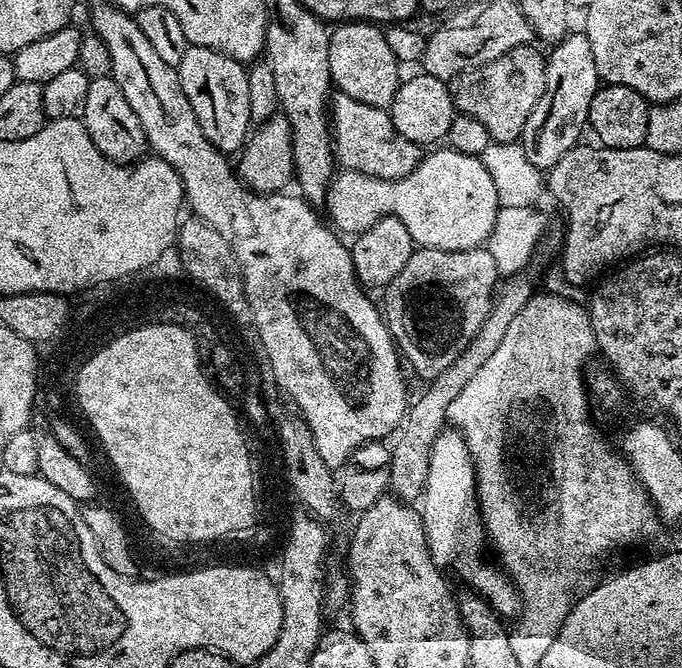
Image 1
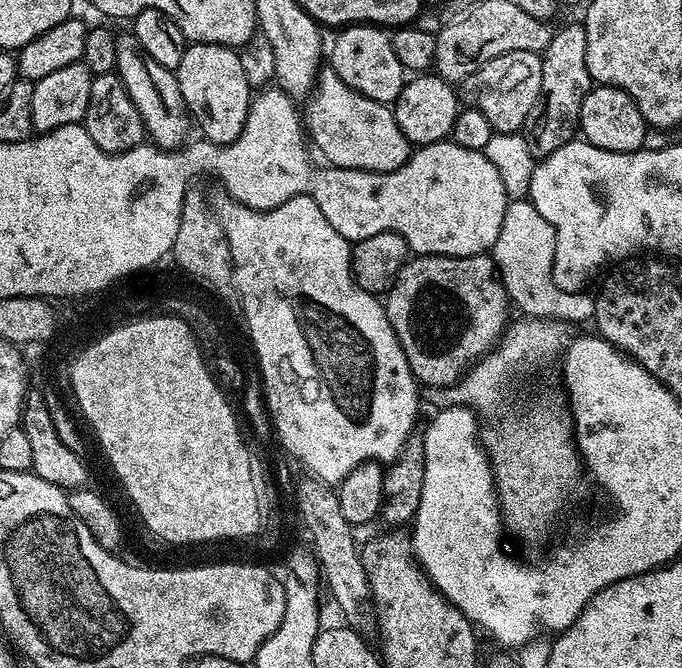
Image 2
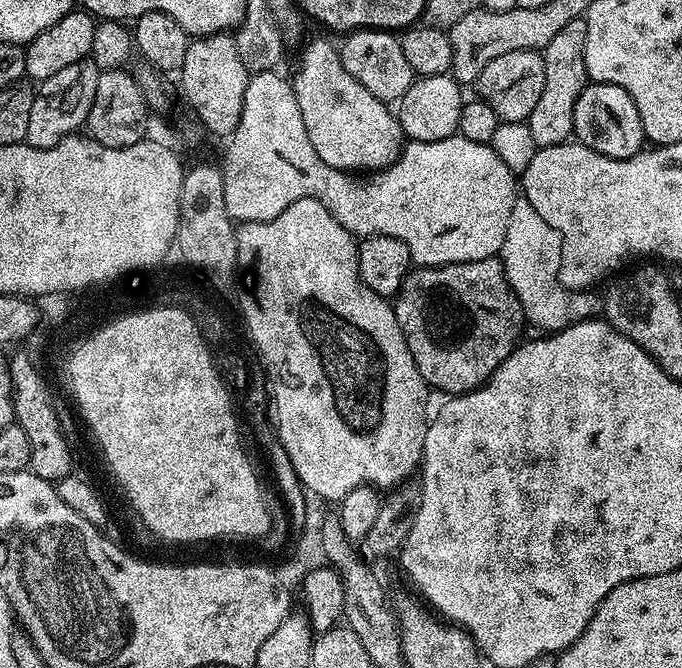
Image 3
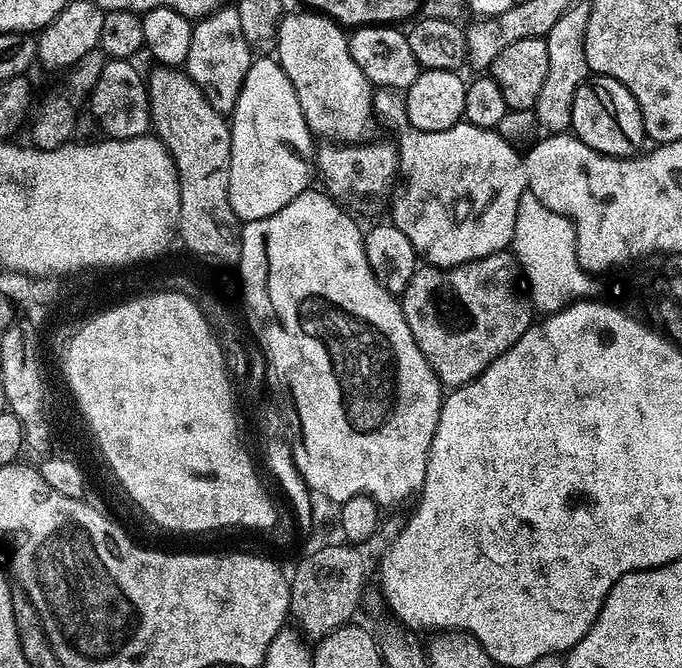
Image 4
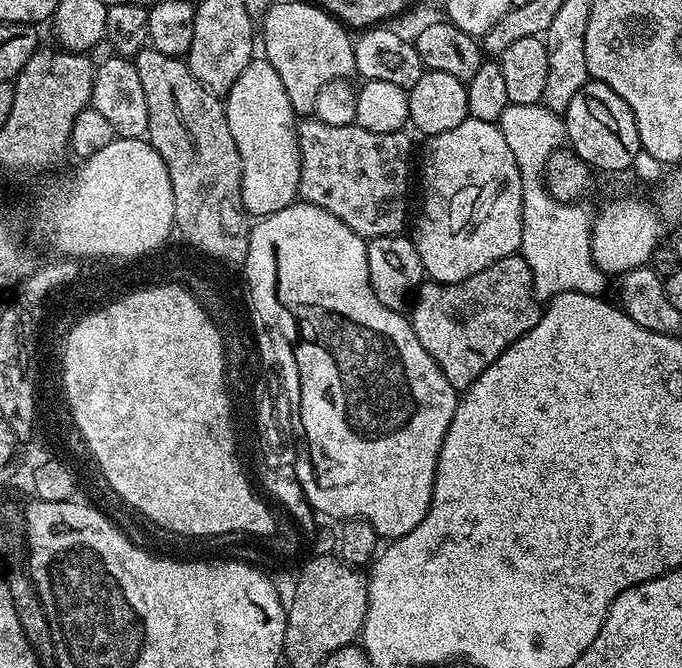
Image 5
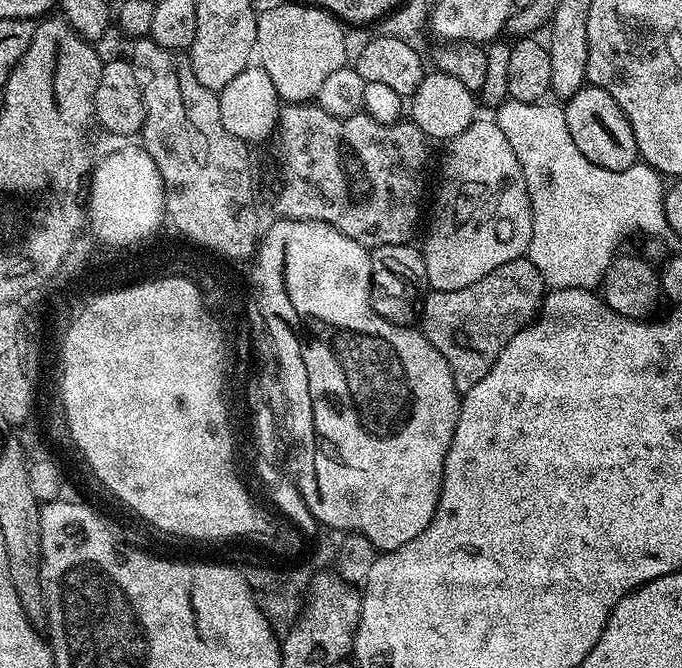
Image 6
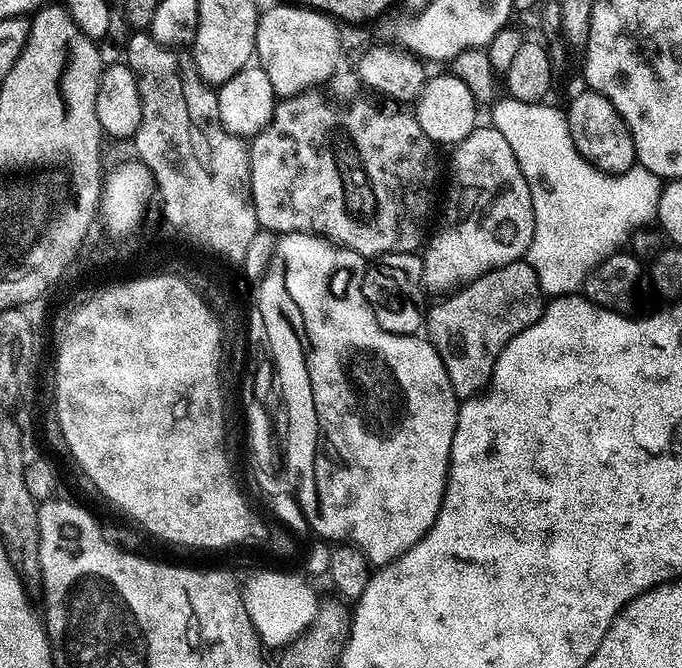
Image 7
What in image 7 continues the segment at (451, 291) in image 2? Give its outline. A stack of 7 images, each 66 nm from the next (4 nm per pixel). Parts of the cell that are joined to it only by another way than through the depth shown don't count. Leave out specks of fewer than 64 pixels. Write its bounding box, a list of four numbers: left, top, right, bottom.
[426,259,546,398]

